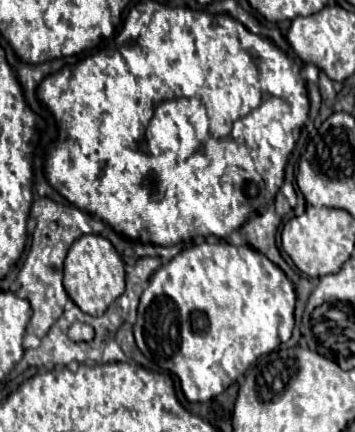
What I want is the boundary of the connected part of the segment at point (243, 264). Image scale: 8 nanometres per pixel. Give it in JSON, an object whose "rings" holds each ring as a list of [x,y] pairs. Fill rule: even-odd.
{"rings":[[[224,239],[215,243],[205,241],[183,249],[151,276],[137,308],[137,322],[133,326],[135,342],[143,356],[179,376],[189,402],[207,402],[227,390],[261,354],[268,354],[291,338],[295,303],[292,282],[267,256],[250,245],[237,247]],[[223,308],[229,308],[227,316],[217,312]]]}

